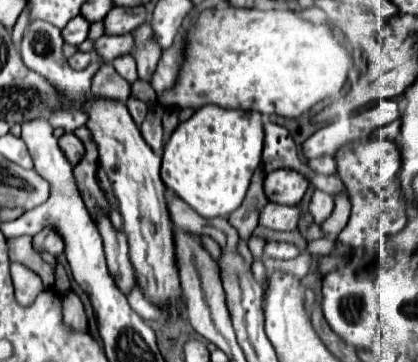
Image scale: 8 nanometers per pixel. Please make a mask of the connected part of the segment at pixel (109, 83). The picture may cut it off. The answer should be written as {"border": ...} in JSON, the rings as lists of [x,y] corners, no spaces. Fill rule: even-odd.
{"border":[[[104,63],[92,77],[92,95],[108,99],[128,99],[130,83],[122,79],[110,63]]]}

